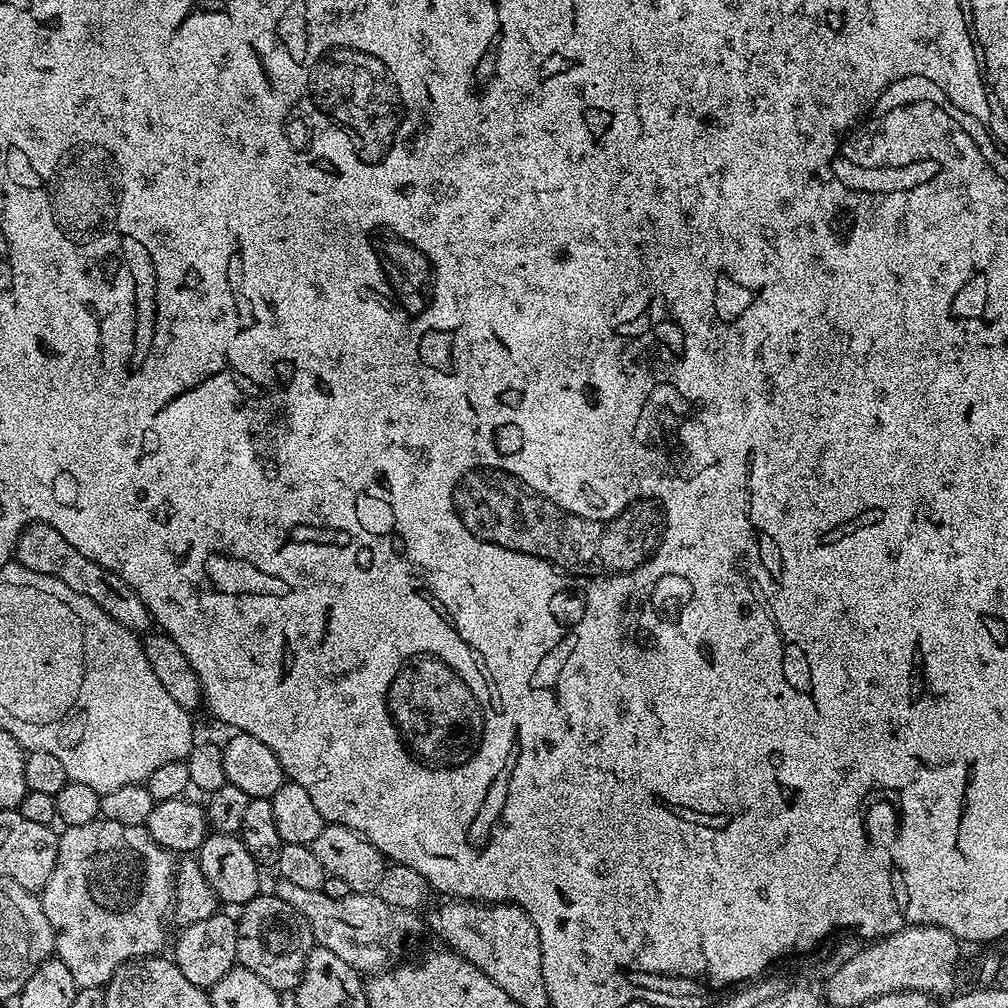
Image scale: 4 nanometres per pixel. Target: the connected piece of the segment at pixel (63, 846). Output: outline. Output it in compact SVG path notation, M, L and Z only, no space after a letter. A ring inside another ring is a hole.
M98 819L86 826L64 828L58 836L58 858L54 870L39 893L40 905L56 939L55 955L66 962L77 989L104 988L123 964L141 956L163 953L164 915L174 904L178 867L173 853L167 852L143 826L122 826L122 822Z

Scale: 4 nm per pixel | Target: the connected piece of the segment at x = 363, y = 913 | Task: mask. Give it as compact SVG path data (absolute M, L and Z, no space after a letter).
M279 879L274 894L307 922L313 941L333 951L350 967L364 974L385 969L399 954L410 934L420 928L417 913L394 909L375 893L352 893L344 899L332 898L324 891L303 889L294 882Z

